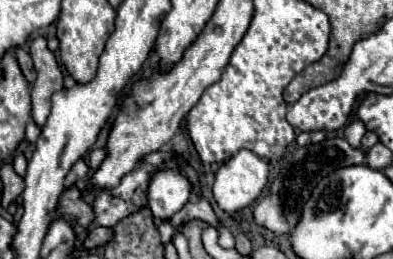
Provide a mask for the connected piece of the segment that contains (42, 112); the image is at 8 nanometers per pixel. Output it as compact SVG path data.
M38 35L31 39L29 54L33 60L37 78L33 83L33 121L43 127L51 113L51 97L55 91L63 89L63 75L57 65L55 55L47 49L47 40Z

